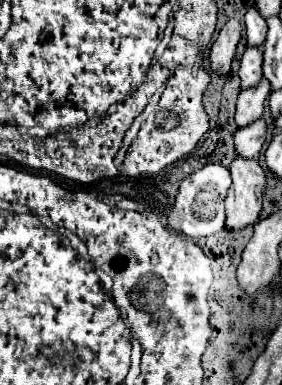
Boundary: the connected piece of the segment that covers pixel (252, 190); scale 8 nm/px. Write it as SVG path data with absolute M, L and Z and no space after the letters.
M235 156L231 162L231 178L233 184L225 198L225 228L227 230L243 230L249 224L259 220L261 200L265 192L265 172L255 160L245 160Z

